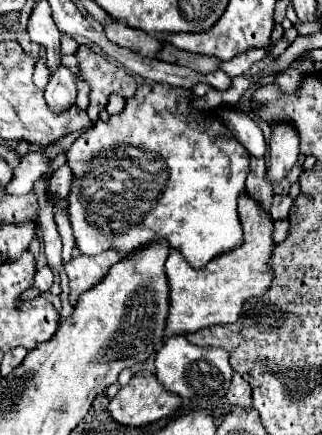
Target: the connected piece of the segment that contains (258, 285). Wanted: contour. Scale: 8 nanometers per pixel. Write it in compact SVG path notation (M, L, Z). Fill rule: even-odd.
M247 191L239 195L239 217L245 225L245 243L231 253L223 253L223 257L217 257L205 269L195 269L187 265L187 261L183 261L181 253L177 251L169 253L167 277L171 289L171 309L163 339L169 339L177 333L195 333L211 325L235 323L241 313L243 301L247 297L261 295L265 289L271 287L273 273L269 259L275 249L275 241L271 237L273 219L259 201L247 195Z

